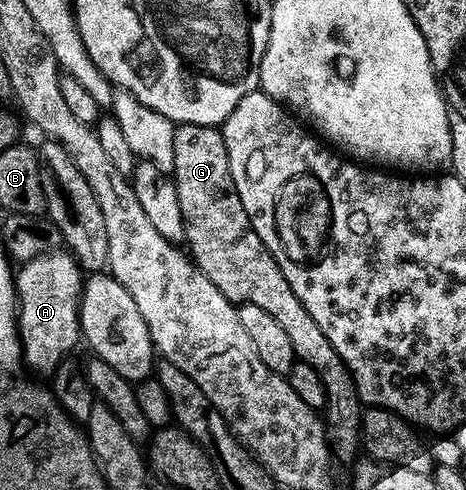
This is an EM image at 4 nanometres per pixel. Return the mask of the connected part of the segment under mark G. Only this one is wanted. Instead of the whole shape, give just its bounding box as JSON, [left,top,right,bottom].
[172,123,364,464]

